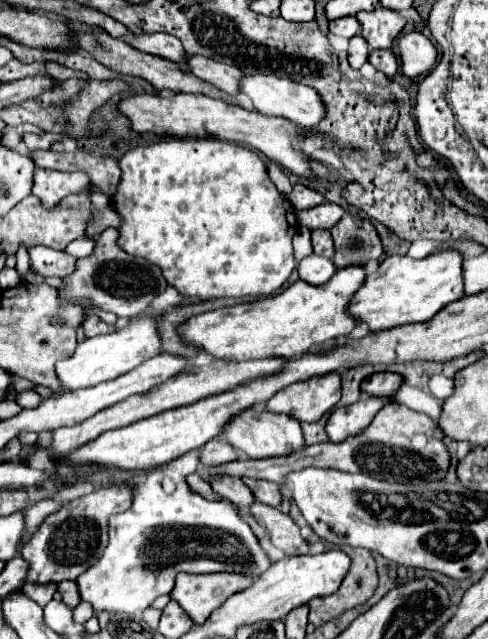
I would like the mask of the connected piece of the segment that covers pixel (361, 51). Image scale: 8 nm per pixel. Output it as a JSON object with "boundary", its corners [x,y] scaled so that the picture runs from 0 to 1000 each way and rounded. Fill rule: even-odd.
{"boundary":[[[727,55],[727,58],[715,64],[715,102],[719,102],[723,108],[736,108],[736,105],[752,95],[752,86],[756,86],[752,64],[748,64],[740,55]]]}

